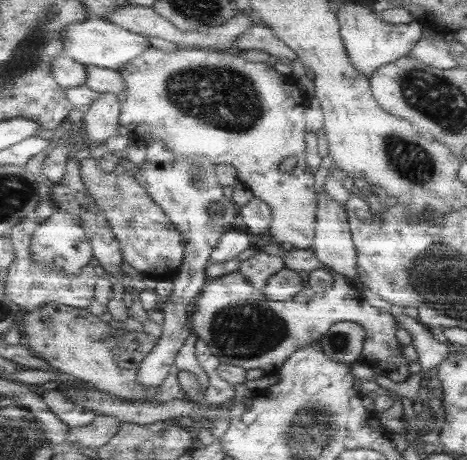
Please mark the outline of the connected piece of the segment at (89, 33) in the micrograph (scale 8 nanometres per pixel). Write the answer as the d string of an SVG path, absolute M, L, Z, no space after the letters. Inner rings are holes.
M92 17L88 21L75 23L67 29L64 54L86 66L120 71L124 66L144 55L151 47L152 43L145 35L124 29L114 22Z

